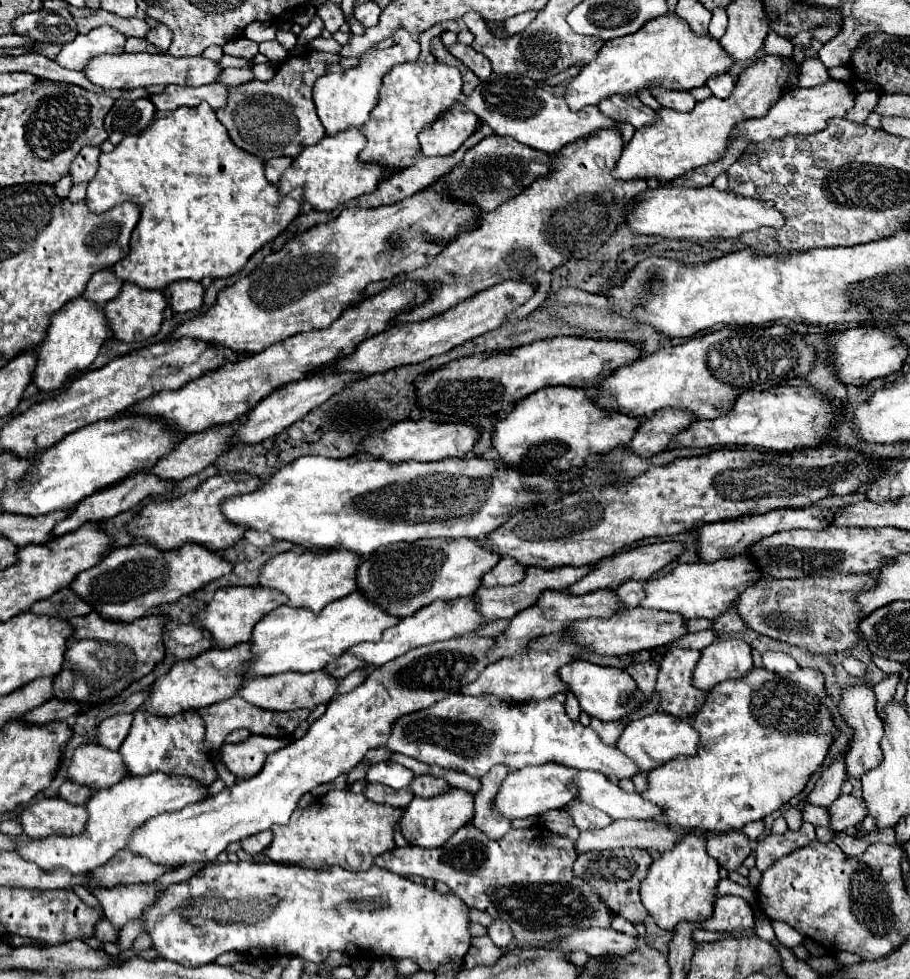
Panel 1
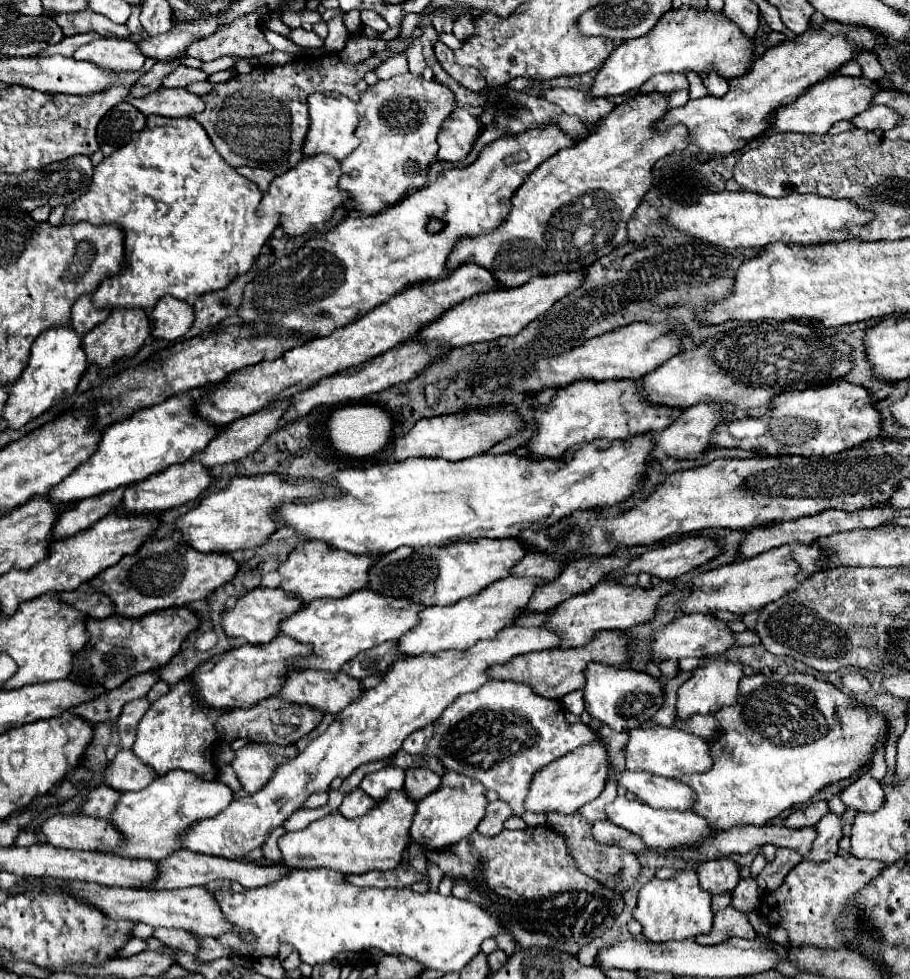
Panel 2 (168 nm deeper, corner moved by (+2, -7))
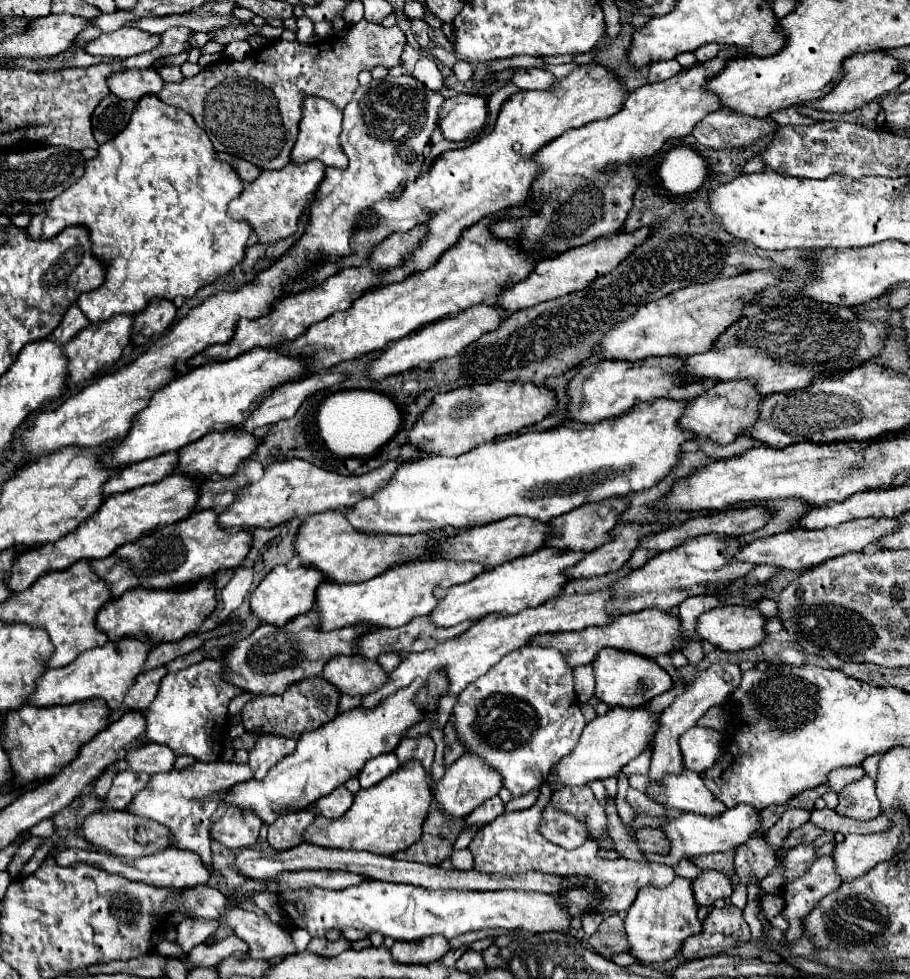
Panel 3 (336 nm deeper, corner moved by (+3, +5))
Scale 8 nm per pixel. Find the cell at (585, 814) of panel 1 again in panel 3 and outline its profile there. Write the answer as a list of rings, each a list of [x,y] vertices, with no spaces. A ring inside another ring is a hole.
[[[636,828],[634,838],[642,852],[654,852],[654,854],[668,854],[670,842],[664,836],[664,832],[658,832],[658,828]]]

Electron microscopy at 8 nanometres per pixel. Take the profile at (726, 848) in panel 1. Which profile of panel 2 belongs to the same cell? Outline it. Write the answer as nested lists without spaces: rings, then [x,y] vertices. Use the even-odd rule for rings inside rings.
[[[713,860],[703,862],[697,868],[699,886],[707,890],[711,896],[731,892],[739,882],[739,868],[731,860]]]

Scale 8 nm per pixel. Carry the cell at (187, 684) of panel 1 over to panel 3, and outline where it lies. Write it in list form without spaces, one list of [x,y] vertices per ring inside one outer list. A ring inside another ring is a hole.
[[[308,612],[292,618],[286,626],[282,626],[282,630],[272,624],[260,624],[248,638],[238,640],[224,654],[222,664],[226,664],[224,668],[228,672],[228,682],[252,694],[282,694],[292,682],[318,676],[330,658],[340,654],[354,654],[354,640],[362,634],[360,628],[354,626],[322,632],[316,628],[316,622],[316,614]]]

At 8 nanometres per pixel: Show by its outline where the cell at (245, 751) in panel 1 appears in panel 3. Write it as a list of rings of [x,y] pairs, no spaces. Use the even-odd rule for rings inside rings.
[[[260,734],[256,738],[254,748],[248,752],[248,766],[254,774],[256,780],[262,780],[266,776],[266,772],[280,762],[284,756],[292,754],[296,748],[296,740],[292,738],[282,738],[282,736],[274,736],[274,734]]]

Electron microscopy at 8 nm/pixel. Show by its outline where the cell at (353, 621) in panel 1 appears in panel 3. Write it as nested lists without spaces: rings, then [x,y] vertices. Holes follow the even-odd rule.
[[[416,560],[388,568],[380,576],[360,584],[332,584],[322,582],[316,590],[314,612],[318,614],[318,628],[328,632],[348,626],[364,626],[370,632],[380,628],[398,628],[408,624],[416,616],[430,614],[436,608],[434,590],[446,590],[454,584],[462,584],[478,576],[484,568],[480,564],[462,564],[454,560]]]

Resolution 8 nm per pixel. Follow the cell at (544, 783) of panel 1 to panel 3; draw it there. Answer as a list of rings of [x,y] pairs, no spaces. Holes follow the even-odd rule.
[[[610,708],[604,716],[596,716],[588,722],[578,738],[578,744],[570,756],[564,756],[558,764],[554,764],[554,784],[562,784],[566,788],[586,786],[592,780],[604,780],[616,776],[622,766],[626,766],[632,758],[636,758],[650,742],[654,732],[658,730],[658,720],[648,712],[648,708]]]

